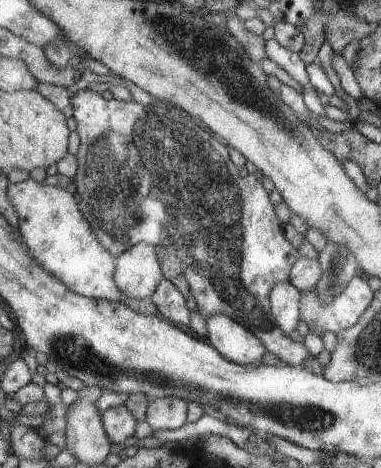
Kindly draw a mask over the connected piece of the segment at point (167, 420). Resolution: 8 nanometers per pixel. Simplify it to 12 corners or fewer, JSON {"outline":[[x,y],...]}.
{"outline":[[152,399],[146,421],[154,429],[186,424],[188,401]]}

